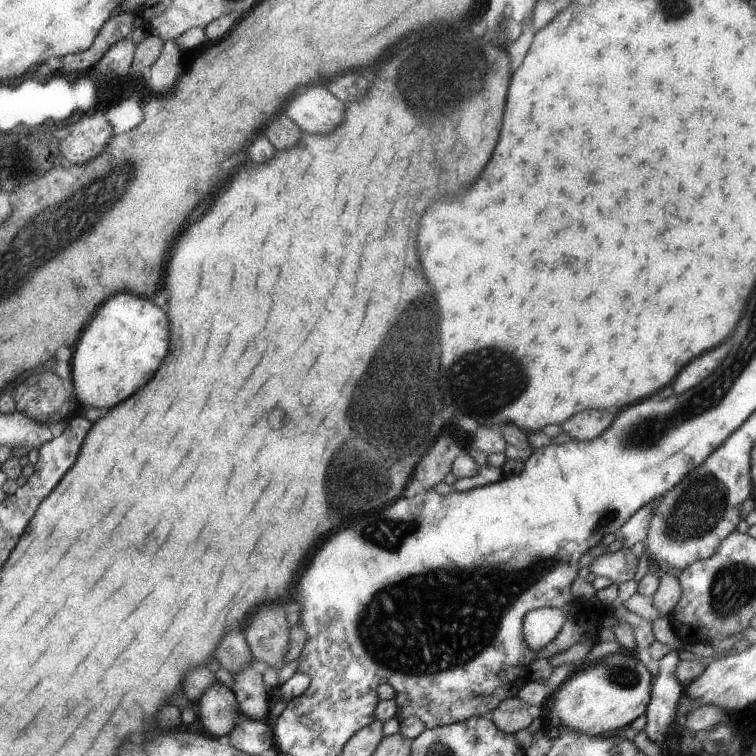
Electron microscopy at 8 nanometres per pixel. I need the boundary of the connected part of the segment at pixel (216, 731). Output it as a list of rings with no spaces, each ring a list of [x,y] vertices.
[[[216,682],[198,700],[200,724],[218,739],[225,740],[238,724],[242,712],[235,694],[222,683]]]

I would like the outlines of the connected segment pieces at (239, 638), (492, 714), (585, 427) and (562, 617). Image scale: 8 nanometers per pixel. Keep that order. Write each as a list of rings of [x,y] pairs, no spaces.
[[[230,628],[230,632],[223,639],[225,642],[219,645],[215,658],[232,675],[237,675],[246,667],[250,667],[255,661],[250,647],[246,642],[242,628]]]
[[[518,696],[504,699],[489,712],[488,718],[495,721],[495,724],[505,733],[513,735],[523,728],[528,728],[534,720],[530,714],[530,705]]]
[[[584,410],[565,420],[561,427],[571,439],[589,441],[600,436],[614,419],[615,416],[604,410]]]
[[[550,607],[528,611],[523,619],[527,643],[536,650],[546,647],[557,637],[569,614],[569,611]]]

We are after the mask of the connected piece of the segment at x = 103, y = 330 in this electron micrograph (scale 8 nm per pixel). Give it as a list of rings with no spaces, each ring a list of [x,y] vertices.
[[[116,294],[100,316],[88,324],[84,340],[76,344],[72,358],[72,376],[76,392],[84,409],[110,410],[142,388],[170,350],[170,320],[164,310],[146,298],[132,294]]]

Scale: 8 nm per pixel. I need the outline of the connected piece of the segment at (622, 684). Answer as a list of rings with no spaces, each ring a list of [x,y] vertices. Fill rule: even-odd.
[[[616,653],[604,657],[596,664],[586,665],[572,673],[561,684],[561,687],[553,692],[555,720],[560,722],[562,728],[572,729],[595,737],[610,736],[630,727],[636,718],[646,714],[646,706],[649,706],[648,702],[651,702],[650,680],[652,680],[650,672],[636,658],[632,658],[632,653]]]

